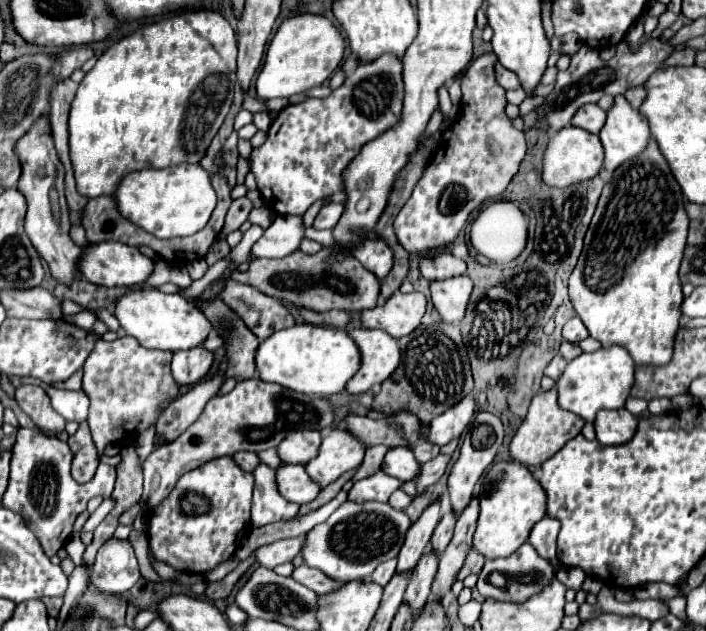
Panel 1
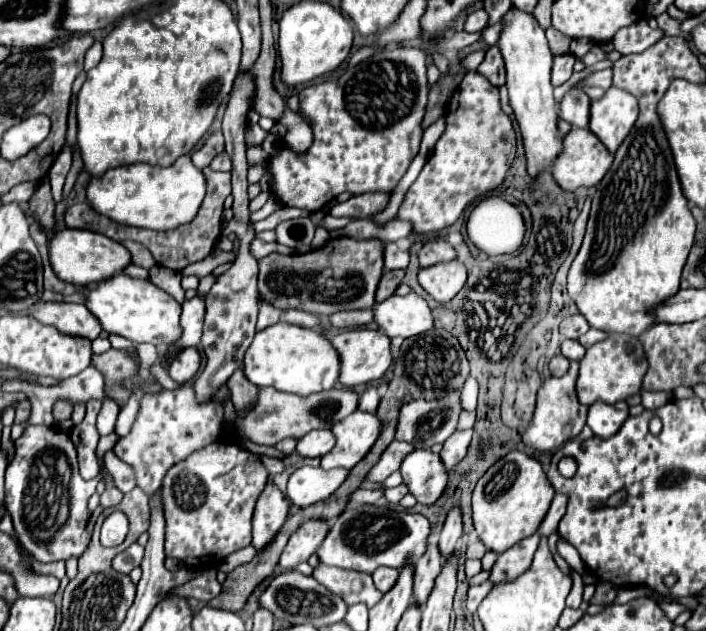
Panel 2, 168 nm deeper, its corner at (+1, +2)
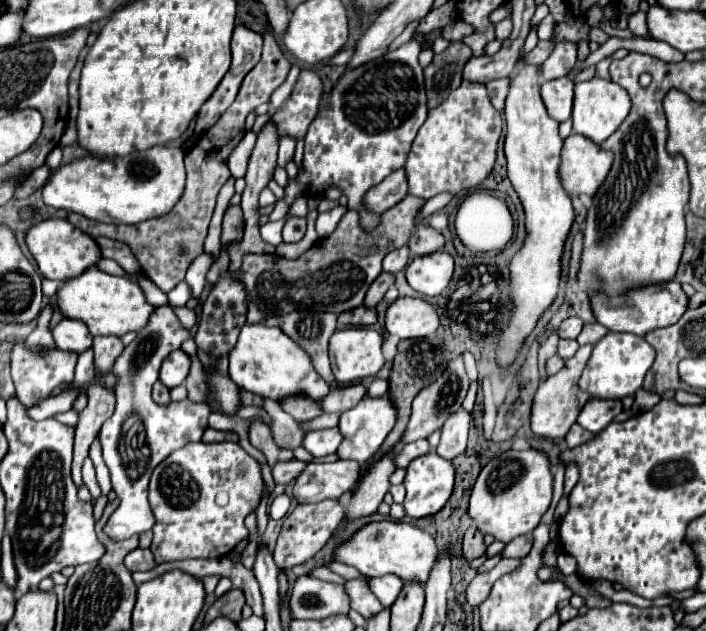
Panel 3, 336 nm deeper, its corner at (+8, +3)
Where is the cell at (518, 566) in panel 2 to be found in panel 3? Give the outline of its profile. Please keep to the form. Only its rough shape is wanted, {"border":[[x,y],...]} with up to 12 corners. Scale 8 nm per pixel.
{"border":[[519,536],[503,550],[505,558],[525,558],[533,546],[531,536]]}

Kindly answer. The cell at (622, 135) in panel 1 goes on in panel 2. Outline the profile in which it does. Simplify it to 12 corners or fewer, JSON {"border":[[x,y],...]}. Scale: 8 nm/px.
{"border":[[610,87],[592,101],[588,129],[614,155],[638,101]]}

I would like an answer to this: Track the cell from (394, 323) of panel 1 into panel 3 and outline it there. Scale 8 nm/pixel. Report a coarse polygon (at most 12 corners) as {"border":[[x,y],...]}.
{"border":[[397,298],[385,328],[399,338],[427,338],[437,310],[421,298]]}

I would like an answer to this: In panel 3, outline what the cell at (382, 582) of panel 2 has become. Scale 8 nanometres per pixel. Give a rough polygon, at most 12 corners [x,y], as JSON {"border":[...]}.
{"border":[[397,576],[369,580],[369,588],[385,608],[391,608],[403,590]]}

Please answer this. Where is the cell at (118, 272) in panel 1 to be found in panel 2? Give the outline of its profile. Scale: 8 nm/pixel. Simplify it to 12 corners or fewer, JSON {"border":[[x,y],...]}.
{"border":[[68,227],[48,241],[62,281],[82,287],[122,273],[130,251]]}

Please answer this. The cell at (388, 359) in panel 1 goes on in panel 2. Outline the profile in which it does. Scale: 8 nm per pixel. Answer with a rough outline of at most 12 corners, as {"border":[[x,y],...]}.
{"border":[[376,329],[332,337],[340,383],[380,379],[392,363],[390,337]]}

